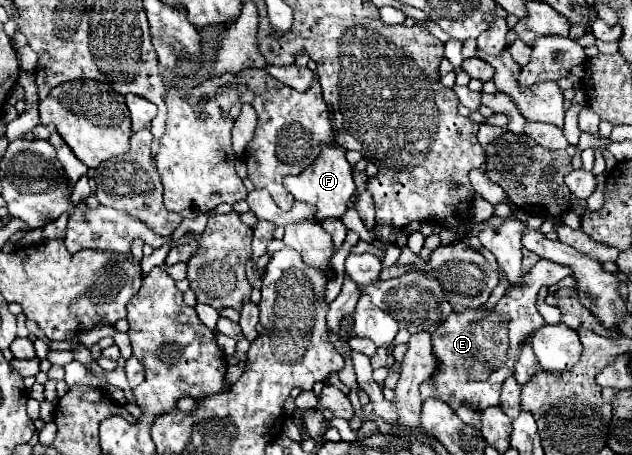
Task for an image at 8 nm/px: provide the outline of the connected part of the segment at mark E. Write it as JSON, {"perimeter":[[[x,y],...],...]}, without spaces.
{"perimeter":[[[540,259],[522,279],[520,287],[510,287],[494,309],[472,309],[450,313],[450,317],[432,333],[432,353],[436,355],[438,367],[432,379],[420,385],[420,399],[428,397],[448,403],[454,411],[460,405],[470,405],[474,411],[500,405],[500,391],[504,381],[514,375],[522,345],[530,339],[540,325],[542,315],[536,311],[536,297],[540,287],[554,285],[564,277],[572,275],[568,267]]]}

